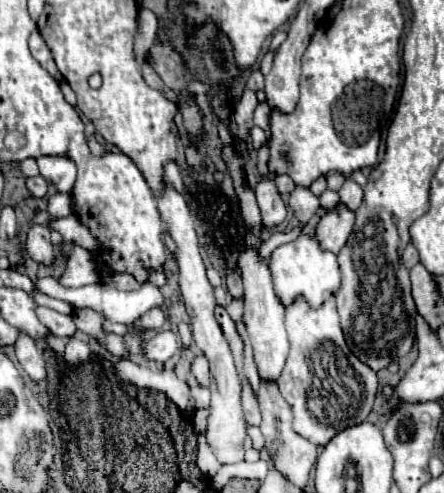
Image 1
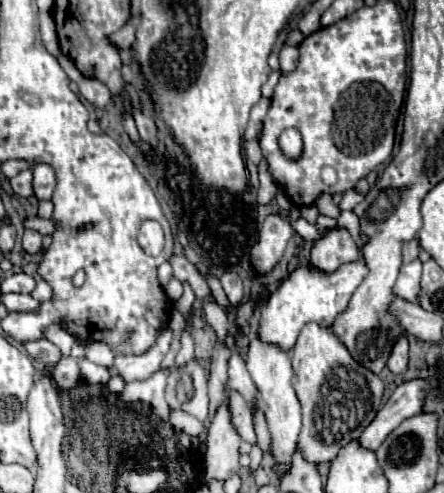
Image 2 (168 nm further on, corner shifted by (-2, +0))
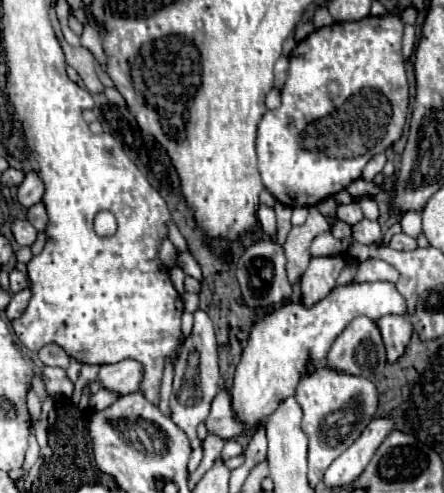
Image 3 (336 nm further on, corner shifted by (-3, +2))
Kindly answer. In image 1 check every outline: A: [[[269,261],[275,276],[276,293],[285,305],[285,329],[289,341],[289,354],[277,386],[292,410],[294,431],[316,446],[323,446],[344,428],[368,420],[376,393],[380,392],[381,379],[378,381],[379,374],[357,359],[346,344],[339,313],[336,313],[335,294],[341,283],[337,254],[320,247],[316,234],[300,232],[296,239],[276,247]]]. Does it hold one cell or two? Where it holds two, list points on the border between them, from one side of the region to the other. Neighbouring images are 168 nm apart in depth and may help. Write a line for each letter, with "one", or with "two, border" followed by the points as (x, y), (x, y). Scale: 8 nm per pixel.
A: two, border (334, 294), (330, 294), (314, 307), (300, 295), (296, 296), (285, 306)

